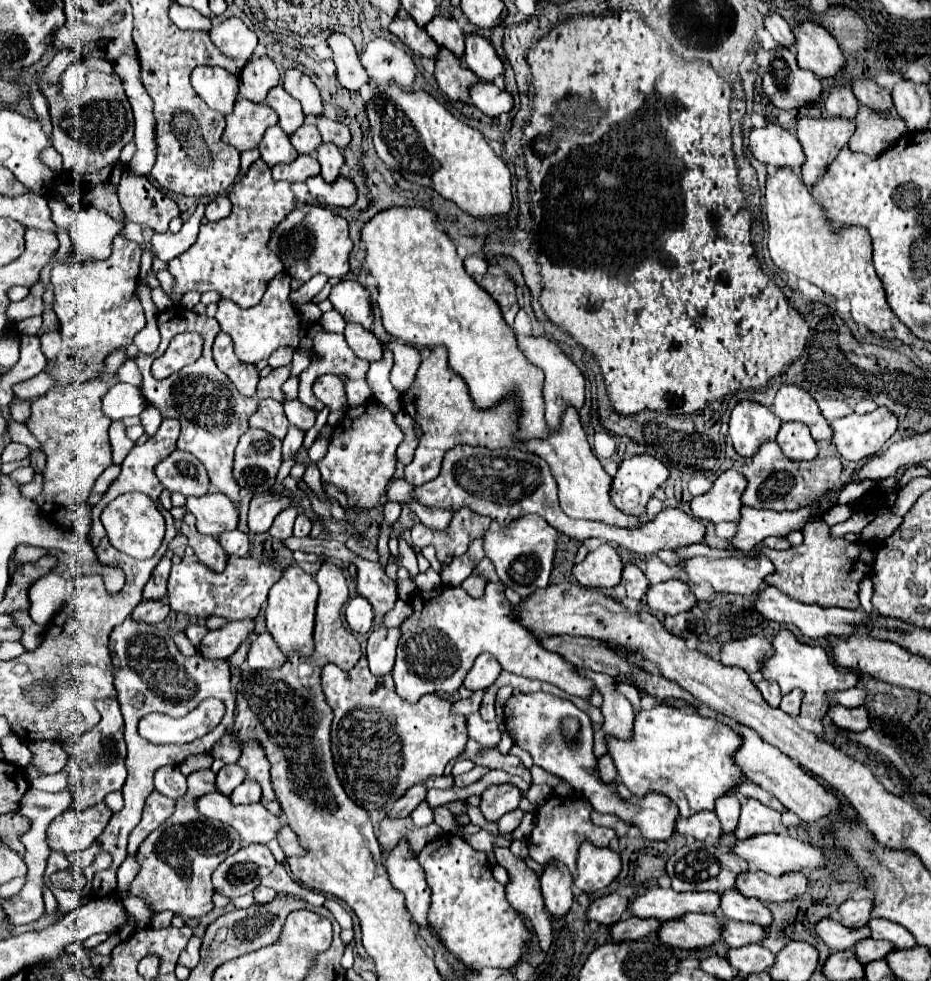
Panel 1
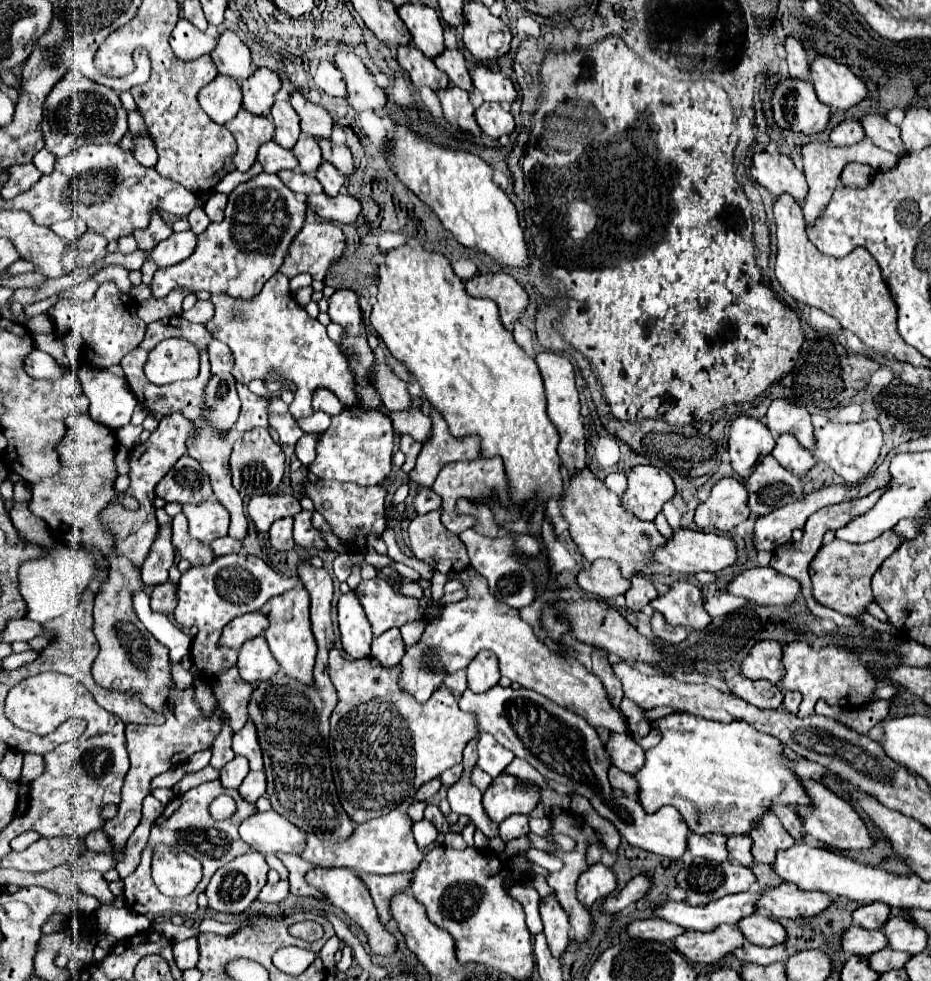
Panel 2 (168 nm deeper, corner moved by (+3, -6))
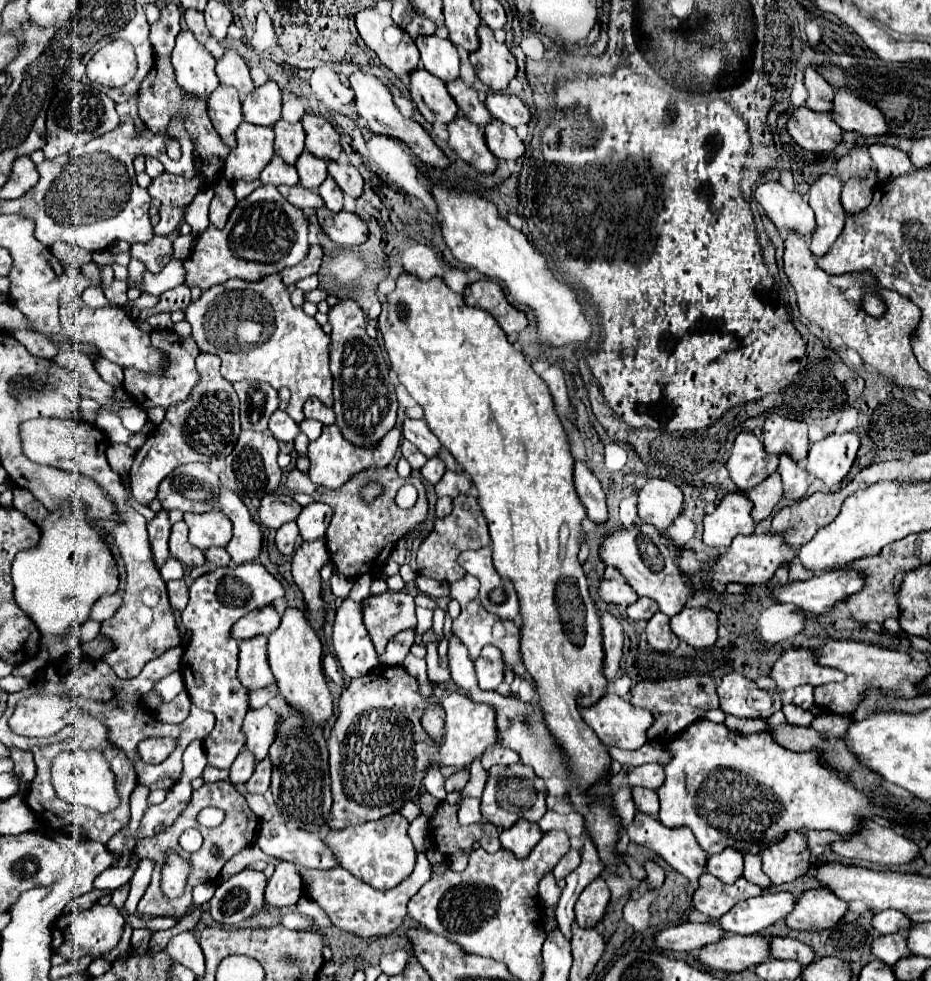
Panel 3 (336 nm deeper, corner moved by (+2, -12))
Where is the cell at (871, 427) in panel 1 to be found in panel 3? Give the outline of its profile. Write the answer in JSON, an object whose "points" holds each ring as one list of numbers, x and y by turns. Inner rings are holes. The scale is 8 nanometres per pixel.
{"points":[[855,433,829,435,809,449,805,469,821,479,829,489,839,487,843,477,849,473,859,449,859,437]]}

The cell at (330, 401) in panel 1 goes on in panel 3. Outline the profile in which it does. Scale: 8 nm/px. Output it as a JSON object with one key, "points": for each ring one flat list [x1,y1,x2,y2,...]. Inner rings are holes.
{"points":[[315,397,305,401,303,413,305,413,305,417,317,419,317,421,321,421,323,425,333,425,333,423,335,423,335,413,333,413,333,409,327,407,327,405,323,405,323,403,321,403,319,399,315,399]]}

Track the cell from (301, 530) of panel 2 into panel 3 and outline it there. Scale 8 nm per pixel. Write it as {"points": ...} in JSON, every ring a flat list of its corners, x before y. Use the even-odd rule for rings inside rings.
{"points":[[311,503,303,507,301,515,297,517,301,537,305,541,321,539,329,527,331,517,333,517,333,509,327,503]]}

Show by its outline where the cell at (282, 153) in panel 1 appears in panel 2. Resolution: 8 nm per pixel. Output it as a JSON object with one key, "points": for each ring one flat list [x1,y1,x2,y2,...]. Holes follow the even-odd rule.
{"points":[[274,139,260,145,258,149,258,163,266,173,278,173,282,169,296,169,298,161,290,149,280,147]]}

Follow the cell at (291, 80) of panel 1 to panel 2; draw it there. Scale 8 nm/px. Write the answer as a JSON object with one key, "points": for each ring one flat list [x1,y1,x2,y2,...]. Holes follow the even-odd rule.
{"points":[[294,91,290,95,290,103,296,109,296,113,300,115,302,133,312,135,316,139,330,137,330,131,332,131,334,121,330,119,330,115,322,107,314,105,312,101,308,101,300,91]]}

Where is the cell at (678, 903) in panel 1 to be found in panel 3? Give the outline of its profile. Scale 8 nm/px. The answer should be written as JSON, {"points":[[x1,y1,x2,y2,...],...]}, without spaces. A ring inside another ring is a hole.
{"points":[[789,891,781,893,763,893,749,901,737,903,729,913,725,913,717,923,723,931,735,935,753,935,761,933,769,925,785,919,795,905,795,897]]}

